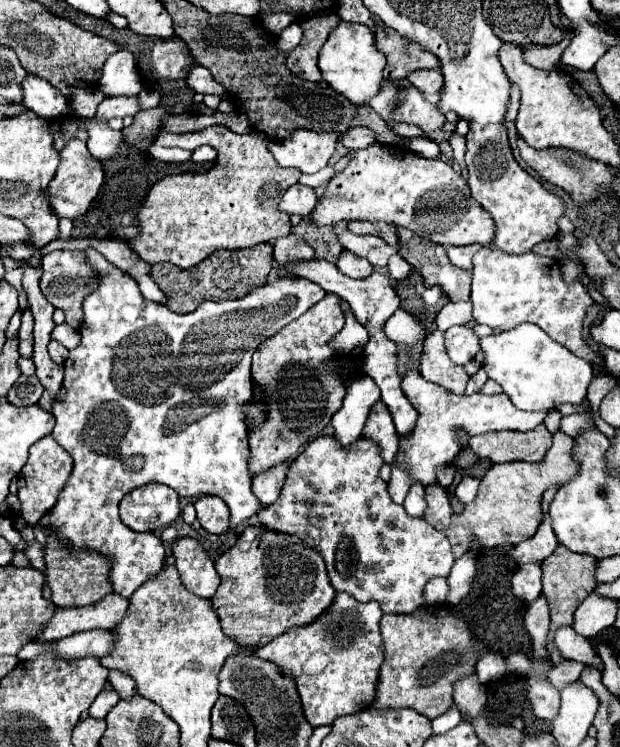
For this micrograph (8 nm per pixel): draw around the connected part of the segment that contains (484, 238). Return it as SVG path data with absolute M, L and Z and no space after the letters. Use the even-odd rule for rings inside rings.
M376 144L368 150L352 152L350 164L328 182L324 196L320 198L318 206L312 212L312 226L336 226L340 222L352 220L366 220L366 222L386 222L394 226L408 228L422 238L428 238L442 246L468 246L468 244L482 244L492 246L496 236L494 218L470 196L466 180L444 160L434 158L426 160L408 152L400 146Z

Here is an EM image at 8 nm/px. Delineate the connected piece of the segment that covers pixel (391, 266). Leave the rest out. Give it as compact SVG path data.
M394 254L392 258L390 258L390 262L388 262L388 272L390 272L390 276L394 278L394 280L404 280L404 278L408 278L408 274L410 274L410 264L402 258L402 256L398 256L398 254Z

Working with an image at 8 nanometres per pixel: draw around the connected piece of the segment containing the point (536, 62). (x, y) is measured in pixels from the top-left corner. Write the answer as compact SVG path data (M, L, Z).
M564 38L560 44L552 44L552 46L528 46L524 50L524 60L536 68L552 70L552 68L556 68L556 62L560 60L560 56L568 44L570 44L570 40Z

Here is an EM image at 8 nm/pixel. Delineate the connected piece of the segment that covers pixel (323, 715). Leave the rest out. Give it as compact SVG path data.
M338 592L330 608L314 622L286 630L258 648L256 656L278 664L284 674L294 676L306 720L312 726L326 726L340 716L356 714L370 706L382 662L380 618L378 602L358 602L350 594Z

